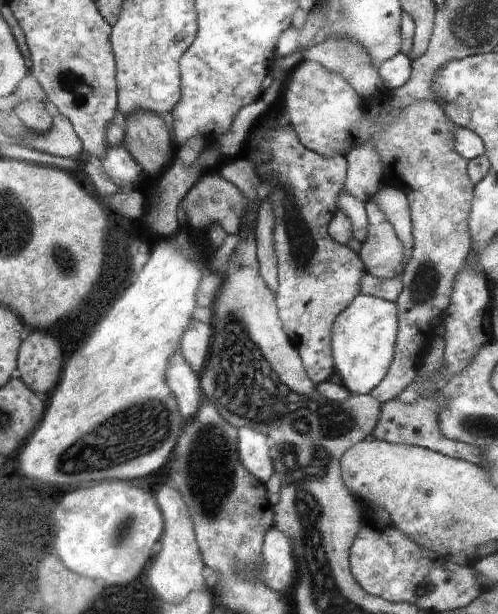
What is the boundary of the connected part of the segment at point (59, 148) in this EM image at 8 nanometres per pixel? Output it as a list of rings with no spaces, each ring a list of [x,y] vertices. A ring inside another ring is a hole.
[[[64,114],[56,115],[52,120],[52,129],[46,135],[28,135],[28,146],[50,155],[78,158],[83,153],[82,141],[73,125]]]

